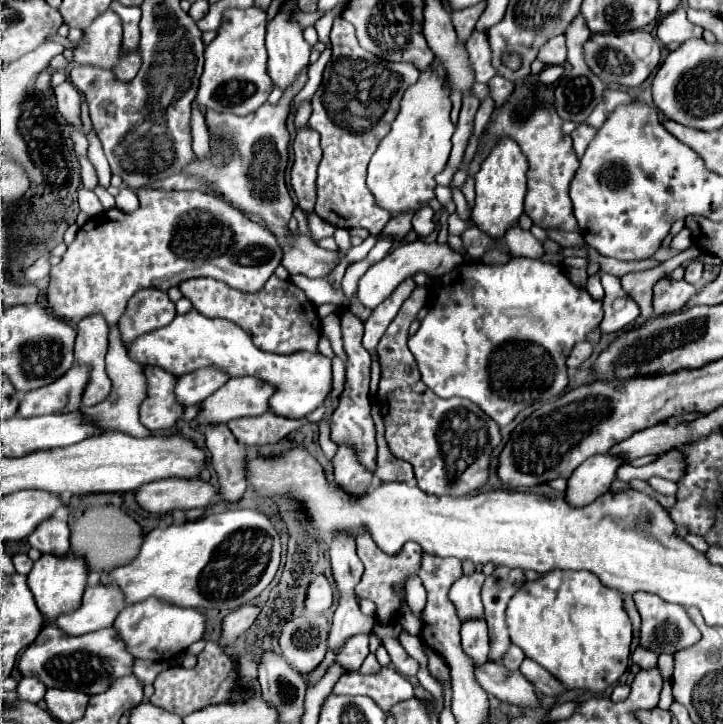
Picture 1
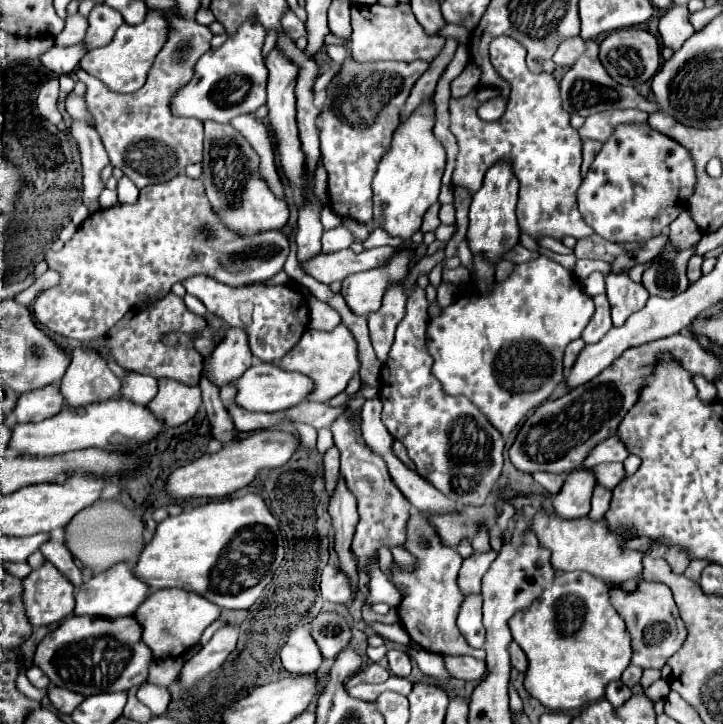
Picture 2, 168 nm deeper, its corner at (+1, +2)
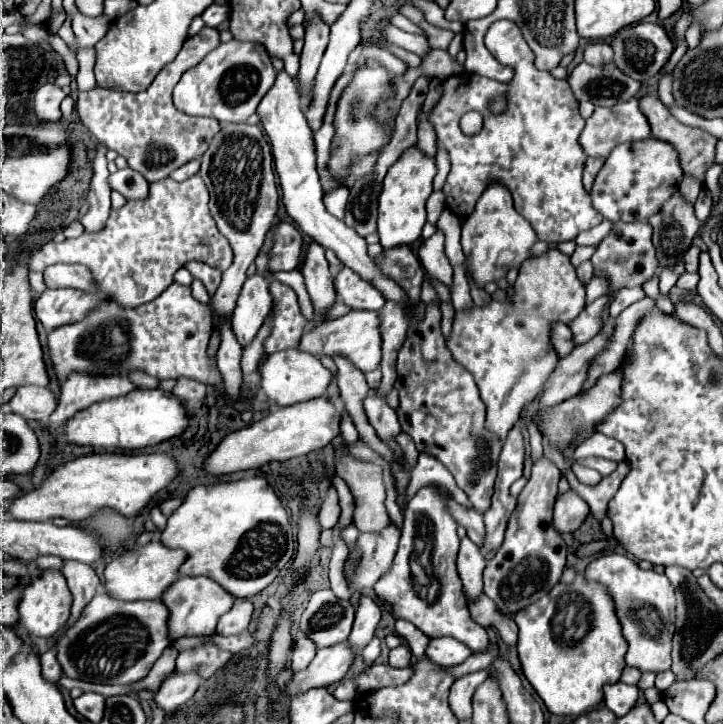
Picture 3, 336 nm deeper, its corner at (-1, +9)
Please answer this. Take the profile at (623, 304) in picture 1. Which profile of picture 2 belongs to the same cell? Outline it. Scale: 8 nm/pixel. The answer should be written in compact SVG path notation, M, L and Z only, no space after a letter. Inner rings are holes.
M608 274L606 276L606 294L612 306L612 322L614 326L622 326L626 318L640 308L644 308L648 300L648 290L642 284L636 284L628 278L628 274Z

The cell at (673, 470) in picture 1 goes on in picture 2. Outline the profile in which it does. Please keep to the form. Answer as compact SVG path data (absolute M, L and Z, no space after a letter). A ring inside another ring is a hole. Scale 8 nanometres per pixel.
M610 462L610 464L596 464L592 468L592 474L596 476L596 482L614 490L614 486L624 478L624 470L622 470L622 464L616 464L616 462Z

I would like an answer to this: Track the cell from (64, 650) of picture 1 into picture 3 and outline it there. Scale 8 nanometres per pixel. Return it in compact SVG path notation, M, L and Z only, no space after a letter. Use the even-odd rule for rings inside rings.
M106 593L94 595L78 623L66 629L56 641L56 659L62 673L72 679L102 685L130 685L144 679L162 651L170 645L166 637L166 619L168 609L160 599L124 603Z

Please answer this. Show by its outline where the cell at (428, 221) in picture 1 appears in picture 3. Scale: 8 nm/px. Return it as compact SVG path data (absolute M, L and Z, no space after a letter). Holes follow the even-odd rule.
M434 191L432 197L426 203L426 209L428 209L428 223L436 225L440 213L444 211L444 193L442 191Z

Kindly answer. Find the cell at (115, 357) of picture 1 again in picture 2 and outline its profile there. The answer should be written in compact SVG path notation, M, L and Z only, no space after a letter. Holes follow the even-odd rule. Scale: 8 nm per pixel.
M130 374L128 378L122 380L124 390L122 398L128 398L136 404L148 404L156 394L158 394L158 382L152 376L142 376L142 374Z

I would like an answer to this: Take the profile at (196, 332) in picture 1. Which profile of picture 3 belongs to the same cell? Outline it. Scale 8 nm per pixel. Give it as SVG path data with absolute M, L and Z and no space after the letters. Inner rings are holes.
M350 311L348 315L344 317L338 317L338 319L332 319L332 321L324 321L308 331L304 331L298 347L300 351L306 351L314 357L344 357L348 359L354 367L358 367L362 373L368 373L368 371L374 371L380 367L380 359L382 359L382 353L380 353L380 331L378 331L378 313L376 311Z

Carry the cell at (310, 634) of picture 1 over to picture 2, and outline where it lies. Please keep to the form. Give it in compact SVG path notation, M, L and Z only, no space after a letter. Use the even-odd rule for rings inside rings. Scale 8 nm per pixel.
M308 626L296 628L280 652L282 664L292 674L312 674L322 664L322 654L308 634Z

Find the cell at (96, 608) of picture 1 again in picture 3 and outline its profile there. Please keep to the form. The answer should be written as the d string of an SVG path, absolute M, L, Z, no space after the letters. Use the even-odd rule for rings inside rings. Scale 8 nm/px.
M150 541L144 547L134 547L120 557L112 559L104 569L104 593L118 601L152 601L158 599L166 587L176 579L178 567L184 563L186 553L168 549L160 541Z

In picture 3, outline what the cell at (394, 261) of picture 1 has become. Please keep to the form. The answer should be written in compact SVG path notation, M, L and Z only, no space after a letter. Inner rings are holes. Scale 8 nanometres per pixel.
M342 267L338 271L338 275L334 277L334 287L338 299L352 309L378 311L386 303L384 295L378 289L374 289L370 281L362 279L358 273L354 273L348 267Z

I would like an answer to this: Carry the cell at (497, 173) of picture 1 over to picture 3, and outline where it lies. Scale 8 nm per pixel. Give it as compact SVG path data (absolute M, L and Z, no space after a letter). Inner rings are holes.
M490 183L488 189L476 203L472 215L466 217L462 225L462 249L466 255L466 265L478 287L486 281L504 279L510 267L520 267L522 261L530 257L530 247L536 243L536 233L530 223L516 213L508 187L502 183Z

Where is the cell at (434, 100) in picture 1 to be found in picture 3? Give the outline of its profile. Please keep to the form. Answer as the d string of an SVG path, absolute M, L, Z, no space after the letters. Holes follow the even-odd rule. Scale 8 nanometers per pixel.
M408 147L400 155L398 163L390 167L378 197L378 233L382 247L390 249L396 245L410 245L420 237L426 223L426 199L432 193L432 179L436 171L436 159L428 157L418 147Z

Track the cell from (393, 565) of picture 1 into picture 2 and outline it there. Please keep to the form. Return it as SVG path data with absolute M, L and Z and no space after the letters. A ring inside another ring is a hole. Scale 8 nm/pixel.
M346 410L340 418L332 424L334 444L340 450L340 474L346 480L348 490L358 500L358 524L356 534L352 540L352 550L360 558L360 566L364 572L368 572L368 558L378 554L380 546L404 546L404 534L406 534L406 520L410 516L410 502L400 494L400 490L394 486L394 482L388 478L388 470L384 466L382 458L376 458L368 446L364 446L364 440L360 438L360 426L358 416L352 416L350 410Z

